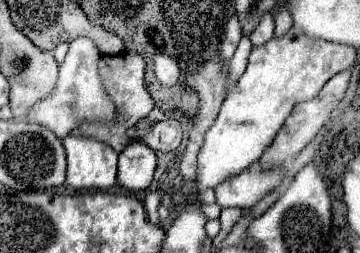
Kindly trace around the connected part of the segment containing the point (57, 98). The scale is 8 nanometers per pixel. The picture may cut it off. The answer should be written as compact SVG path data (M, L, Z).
M90 38L72 40L66 60L60 66L60 78L54 92L32 110L30 118L50 128L60 138L76 132L82 120L112 120L114 106L112 106L112 100L104 94L104 88L100 84L98 66L96 66L98 60L100 60L100 52Z

